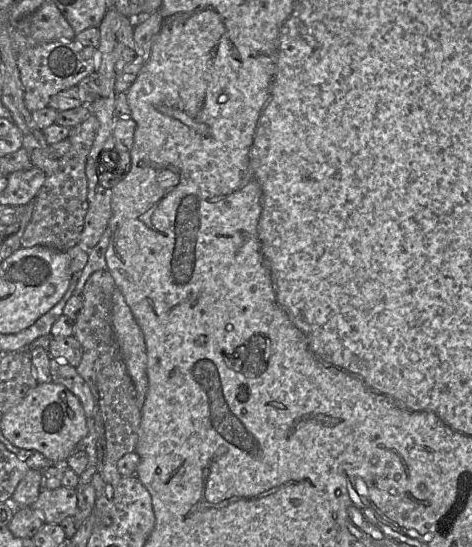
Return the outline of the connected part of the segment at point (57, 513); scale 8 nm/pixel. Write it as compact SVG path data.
M60 486L53 490L41 489L29 507L40 515L44 523L59 525L65 518L74 516L76 505L75 489Z

